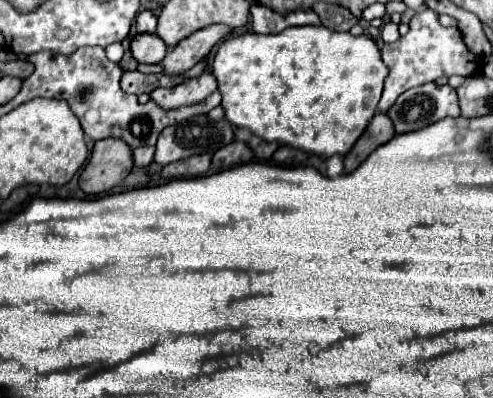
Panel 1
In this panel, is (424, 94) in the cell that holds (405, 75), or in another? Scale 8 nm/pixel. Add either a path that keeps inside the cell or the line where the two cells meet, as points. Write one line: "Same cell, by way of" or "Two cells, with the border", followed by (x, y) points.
Two cells, with the border (386, 112), (393, 106), (397, 97), (401, 96), (401, 93), (425, 83), (435, 82)

